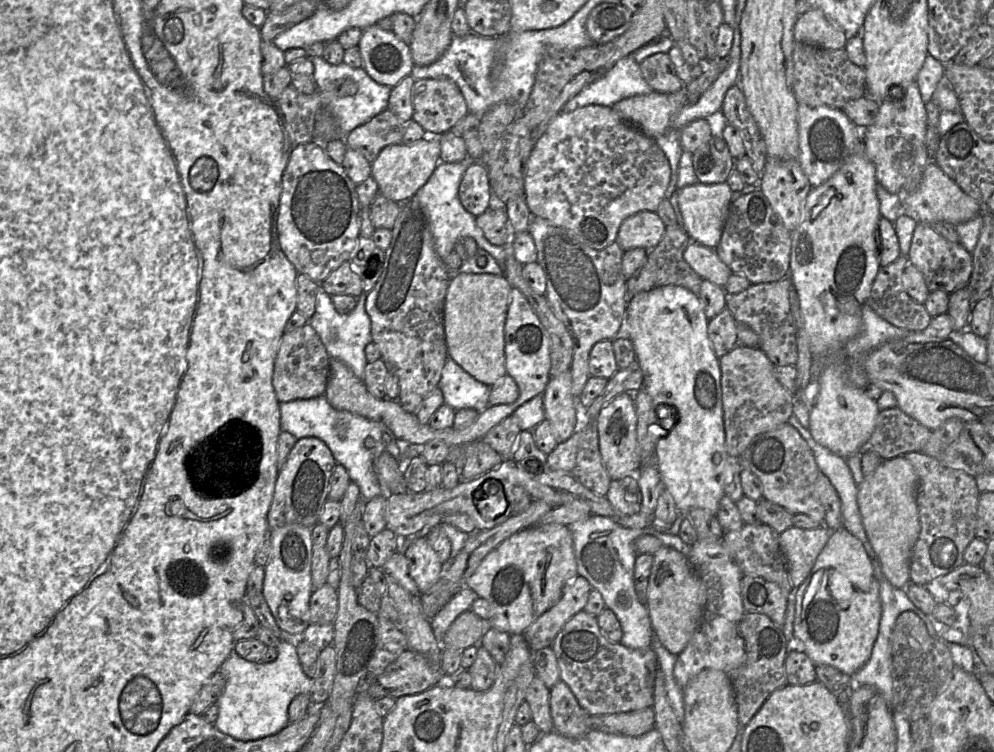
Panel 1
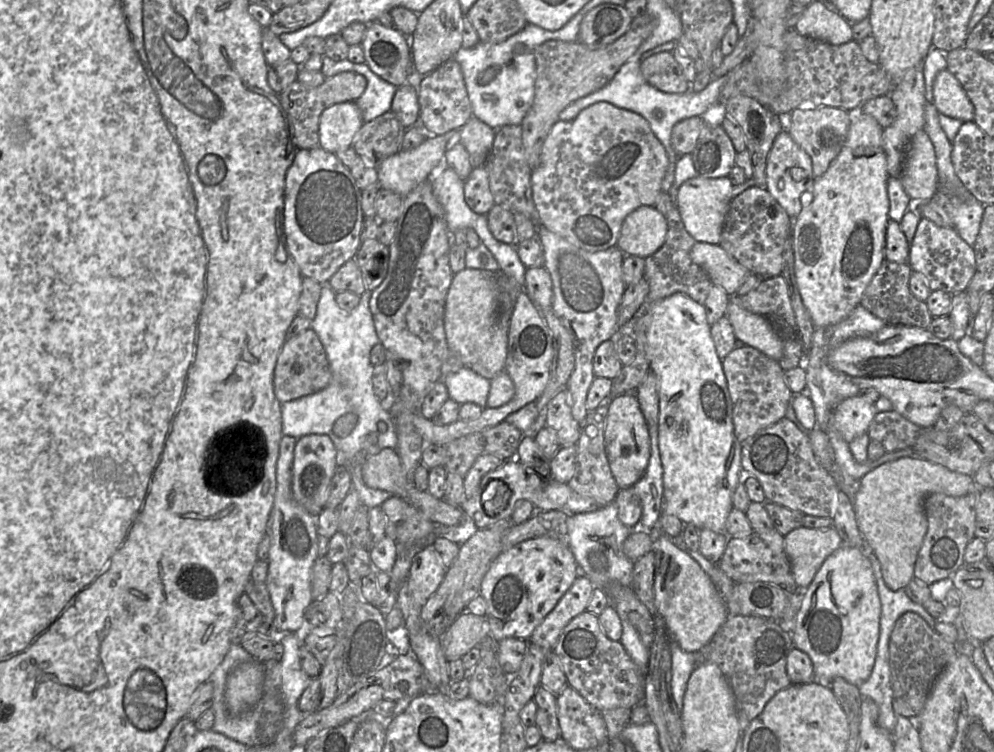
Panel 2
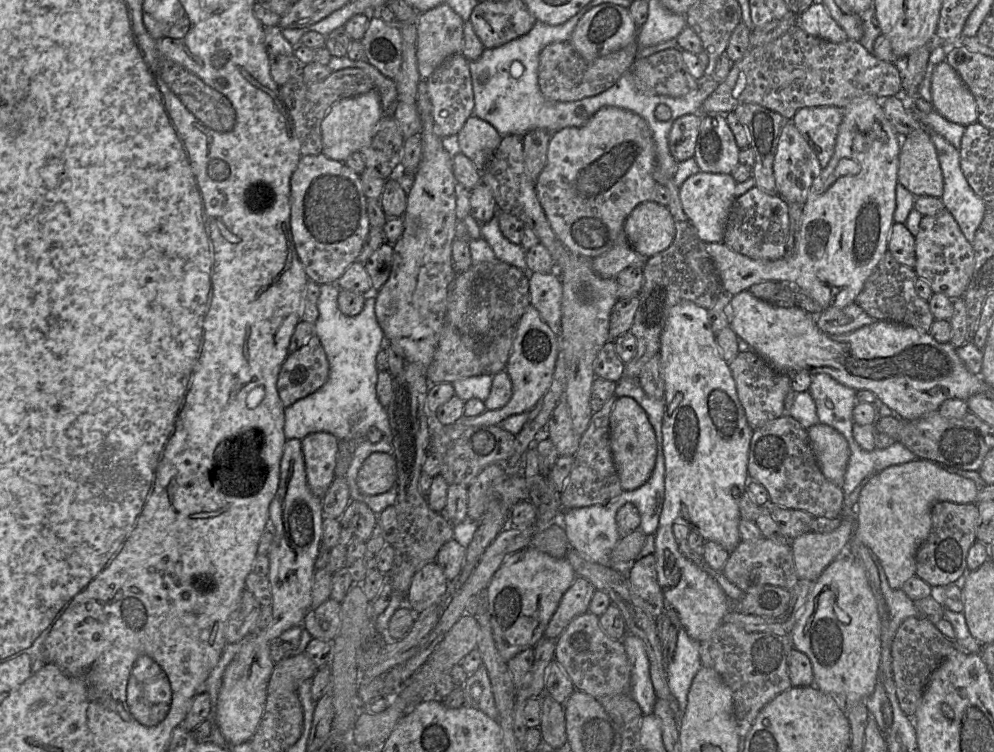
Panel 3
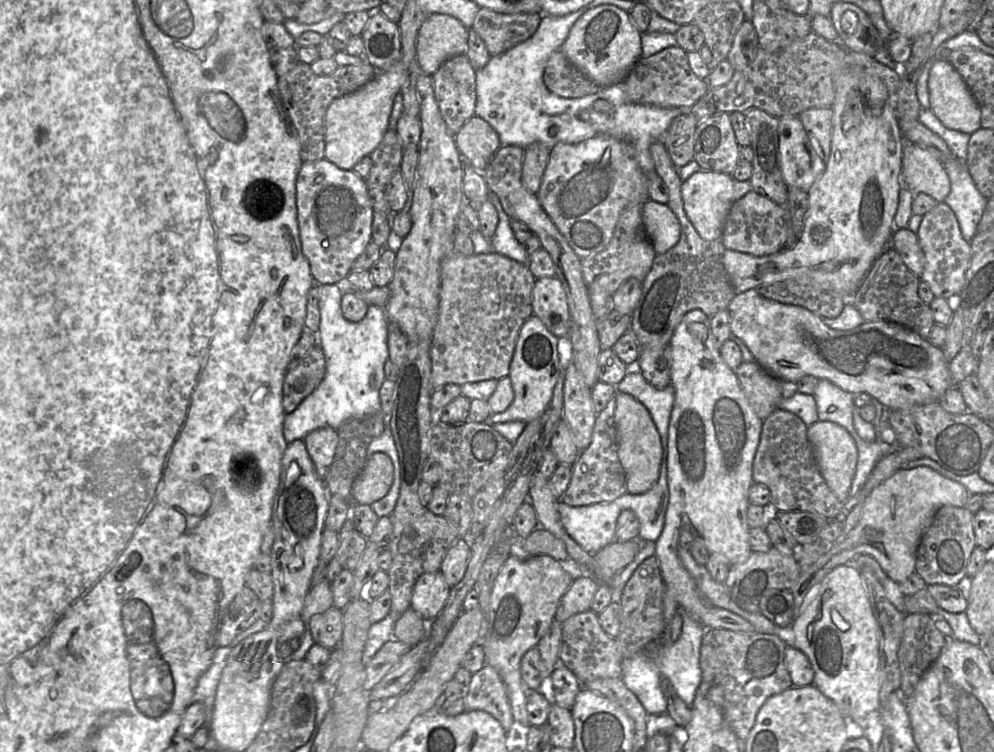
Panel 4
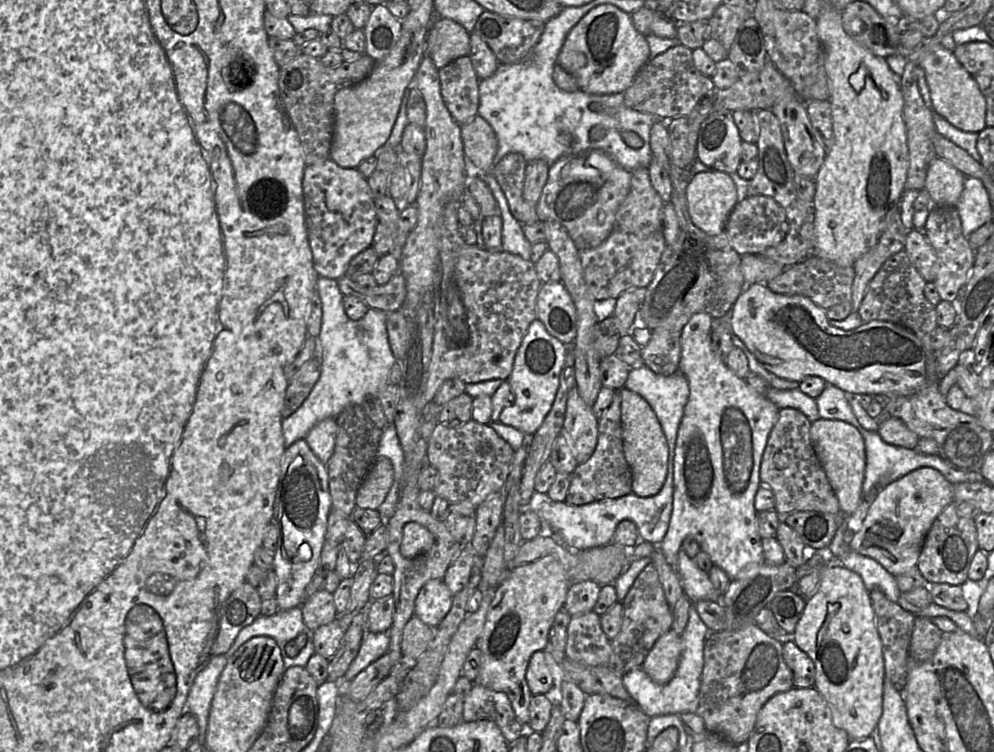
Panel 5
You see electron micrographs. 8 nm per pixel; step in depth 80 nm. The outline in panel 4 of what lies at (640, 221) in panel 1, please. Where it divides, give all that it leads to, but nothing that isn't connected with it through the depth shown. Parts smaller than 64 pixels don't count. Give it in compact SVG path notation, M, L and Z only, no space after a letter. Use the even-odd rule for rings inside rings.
M648 199L642 207L644 232L657 255L673 248L680 239L680 224L668 204Z

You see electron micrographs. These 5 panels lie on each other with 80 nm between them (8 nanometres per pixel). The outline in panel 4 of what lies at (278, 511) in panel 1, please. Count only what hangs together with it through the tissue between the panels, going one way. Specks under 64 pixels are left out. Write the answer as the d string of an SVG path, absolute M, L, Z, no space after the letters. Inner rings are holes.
M328 426L319 428L303 440L318 476L326 480L338 445L338 431Z

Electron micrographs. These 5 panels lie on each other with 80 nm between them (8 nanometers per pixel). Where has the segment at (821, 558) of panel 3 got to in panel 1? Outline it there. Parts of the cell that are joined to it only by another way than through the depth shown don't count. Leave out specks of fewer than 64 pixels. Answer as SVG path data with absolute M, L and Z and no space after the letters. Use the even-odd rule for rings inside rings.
M826 526L814 529L790 527L779 534L779 542L787 561L794 588L809 576L815 561L827 544L831 531Z

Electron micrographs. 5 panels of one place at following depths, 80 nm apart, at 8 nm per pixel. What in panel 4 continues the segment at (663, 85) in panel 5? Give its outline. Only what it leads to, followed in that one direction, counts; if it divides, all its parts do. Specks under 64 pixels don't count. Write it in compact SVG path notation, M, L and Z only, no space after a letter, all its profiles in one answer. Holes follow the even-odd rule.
M669 47L636 61L624 79L624 101L661 108L691 109L710 88L706 79L697 77L692 71L687 52L681 47Z

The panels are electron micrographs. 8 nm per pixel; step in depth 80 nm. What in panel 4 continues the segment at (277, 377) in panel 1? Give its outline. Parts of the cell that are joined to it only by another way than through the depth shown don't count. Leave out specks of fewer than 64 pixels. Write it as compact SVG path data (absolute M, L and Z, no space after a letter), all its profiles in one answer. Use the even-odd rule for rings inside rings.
M317 343L306 354L290 363L282 389L285 414L293 412L323 380L326 371L324 353Z

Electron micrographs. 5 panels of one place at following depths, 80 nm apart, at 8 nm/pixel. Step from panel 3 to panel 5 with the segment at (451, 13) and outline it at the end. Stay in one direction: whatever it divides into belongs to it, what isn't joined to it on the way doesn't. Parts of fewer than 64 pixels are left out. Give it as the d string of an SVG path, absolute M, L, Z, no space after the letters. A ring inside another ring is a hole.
M435 17L426 38L426 54L438 69L455 59L468 56L470 34L457 22Z

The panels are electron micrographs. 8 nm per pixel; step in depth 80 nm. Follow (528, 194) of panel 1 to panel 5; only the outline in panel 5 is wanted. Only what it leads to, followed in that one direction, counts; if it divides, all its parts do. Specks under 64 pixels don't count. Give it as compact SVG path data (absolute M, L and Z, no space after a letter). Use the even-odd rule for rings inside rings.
M593 149L581 155L560 157L549 165L548 179L536 206L540 221L555 221L568 232L578 251L600 245L611 233L616 212L630 189L631 171L622 168L600 149Z

